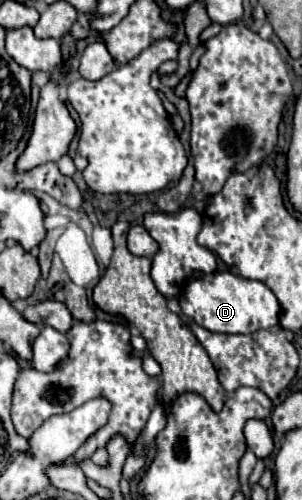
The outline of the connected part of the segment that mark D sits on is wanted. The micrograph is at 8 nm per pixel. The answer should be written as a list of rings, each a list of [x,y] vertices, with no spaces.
[[[230,271],[198,275],[186,281],[180,297],[182,313],[200,327],[214,333],[254,333],[278,325],[280,305],[274,293],[260,281],[250,281]]]

